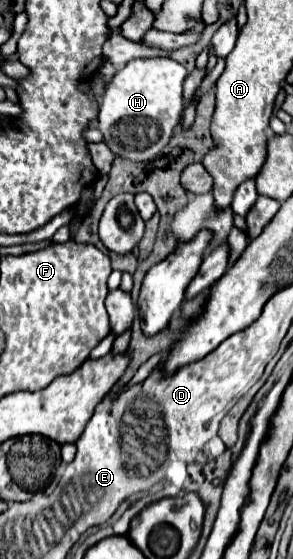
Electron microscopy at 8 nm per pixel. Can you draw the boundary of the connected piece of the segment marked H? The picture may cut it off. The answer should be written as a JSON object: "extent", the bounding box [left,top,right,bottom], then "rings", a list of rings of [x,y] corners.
{"extent":[98,57,186,161],"rings":[[[170,57],[134,59],[112,77],[100,103],[98,129],[104,133],[104,141],[118,157],[126,157],[130,161],[148,161],[160,155],[180,123],[186,105],[186,77],[186,67]]]}

